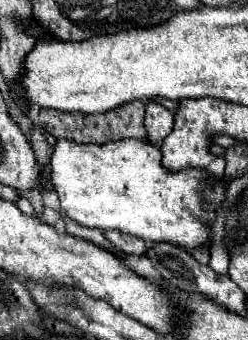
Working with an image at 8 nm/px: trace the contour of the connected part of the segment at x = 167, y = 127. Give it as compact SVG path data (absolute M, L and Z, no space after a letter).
M147 103L147 113L145 113L145 129L147 129L147 137L151 143L159 143L163 141L171 129L173 129L173 113L169 109L165 109L159 103Z

